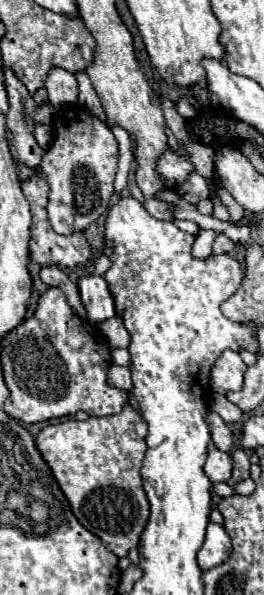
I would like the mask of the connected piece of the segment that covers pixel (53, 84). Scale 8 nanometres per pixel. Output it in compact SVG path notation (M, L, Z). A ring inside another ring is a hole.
M52 68L48 72L48 78L46 78L44 86L48 90L50 104L56 110L72 108L78 100L78 82L76 82L74 74L64 70L64 68Z

